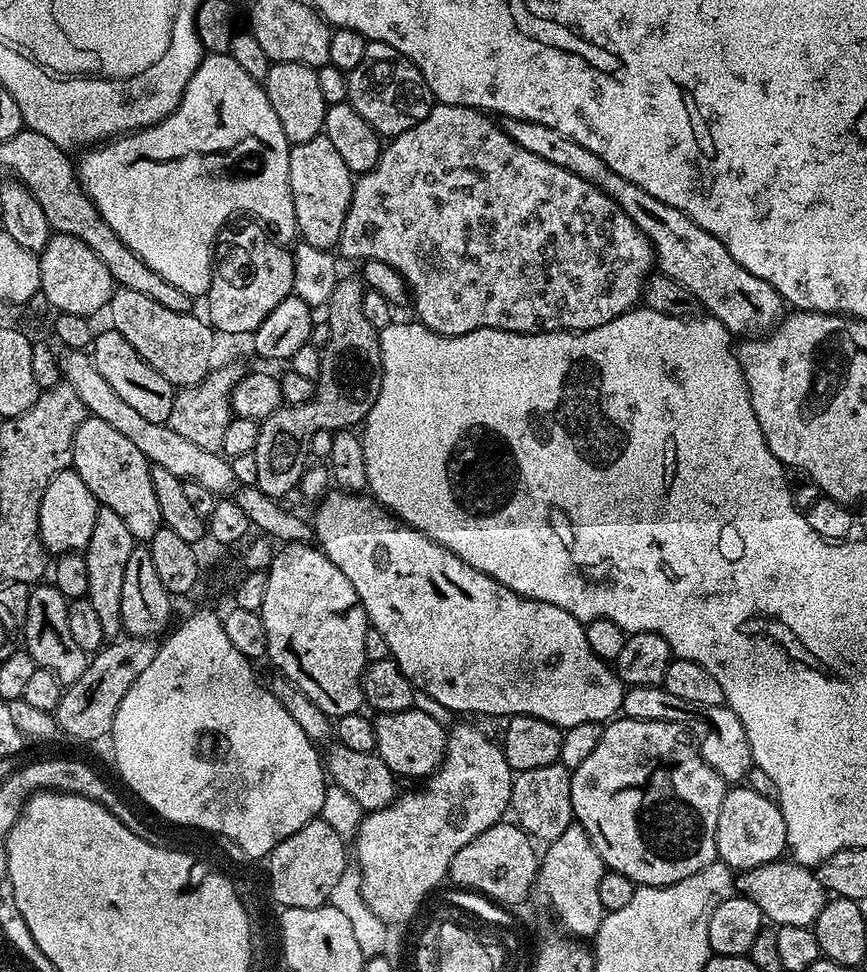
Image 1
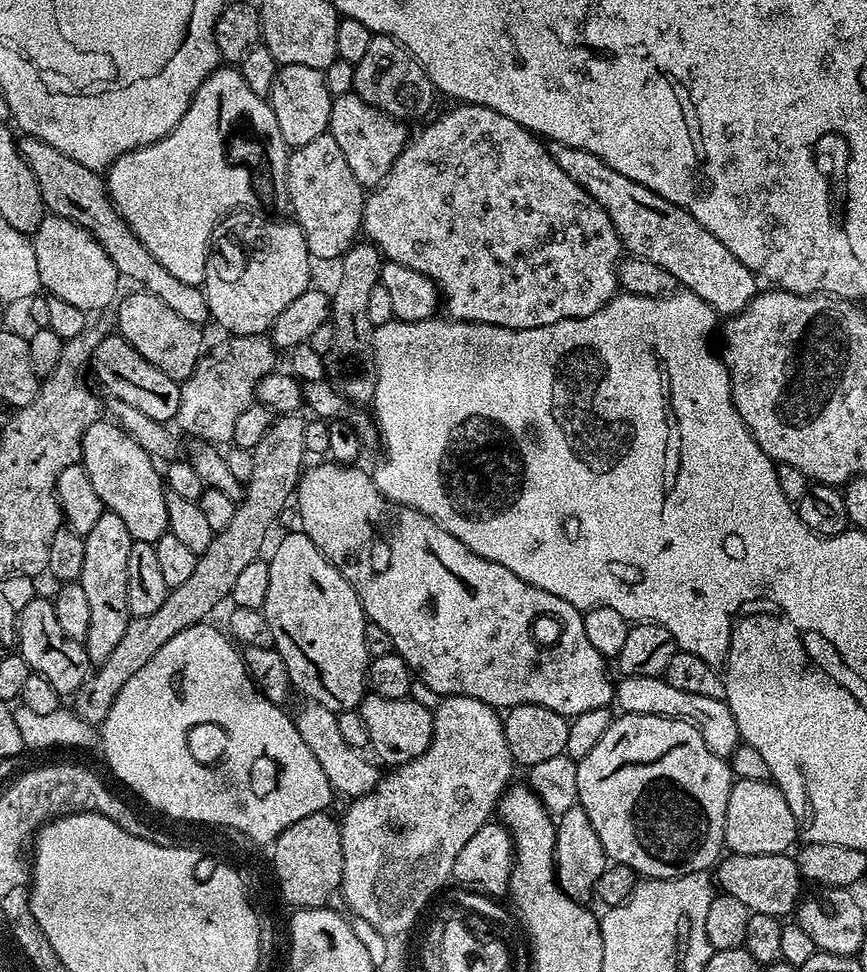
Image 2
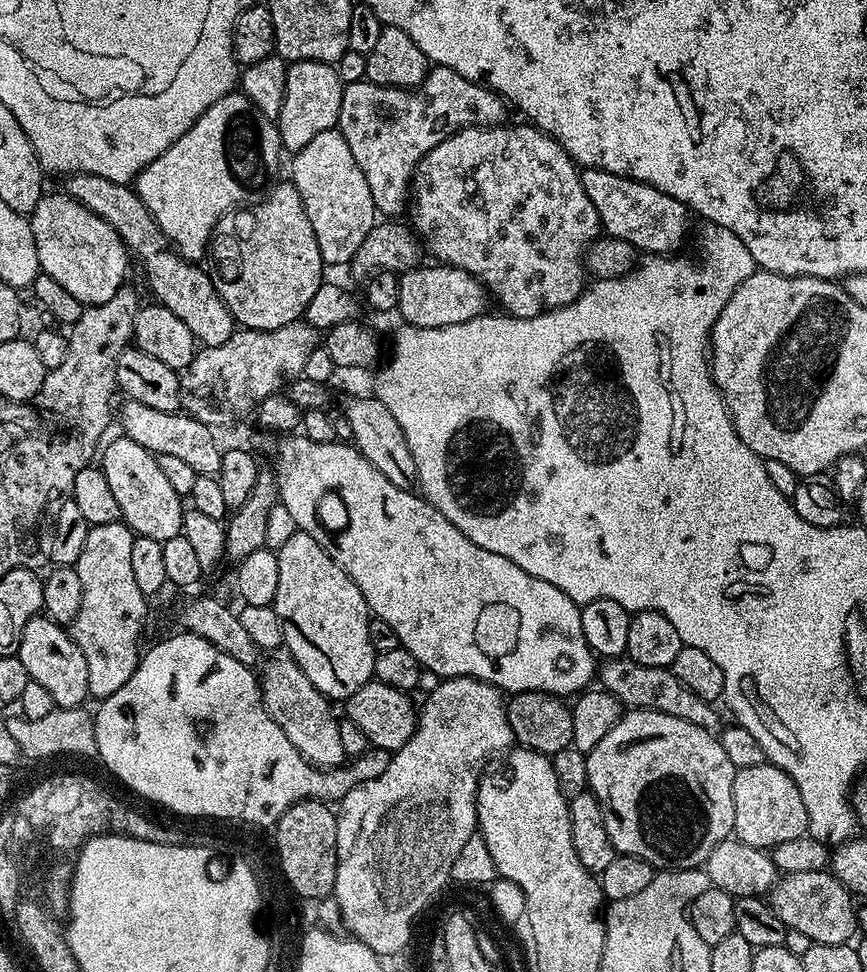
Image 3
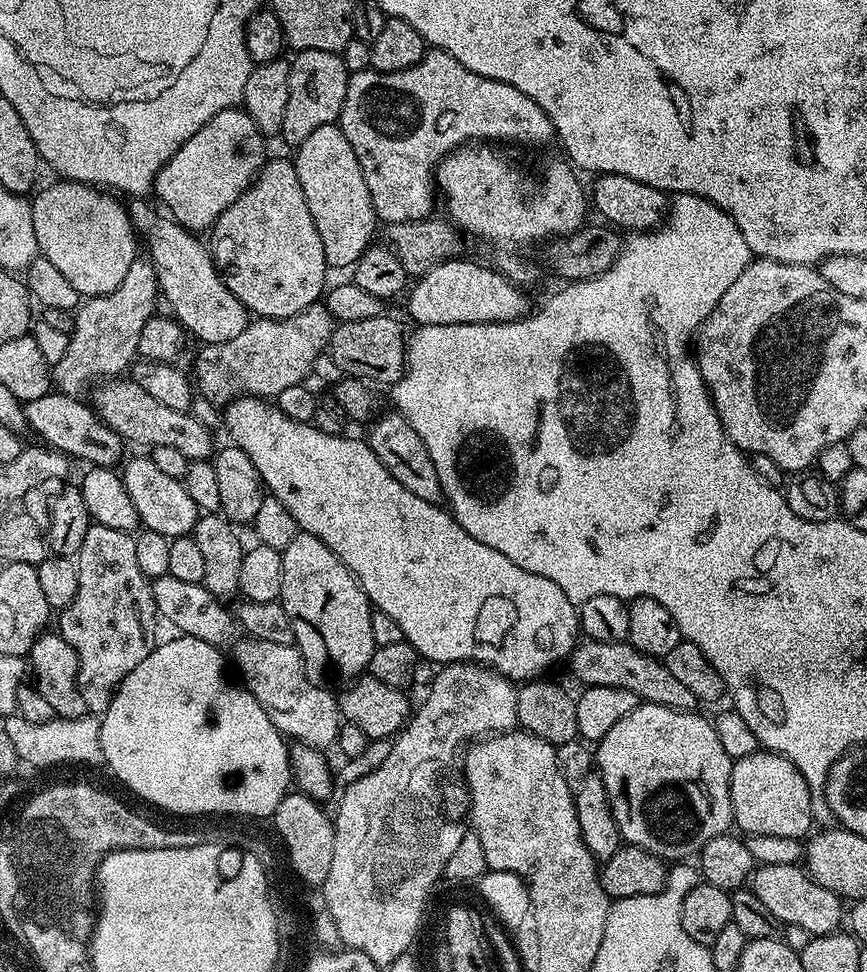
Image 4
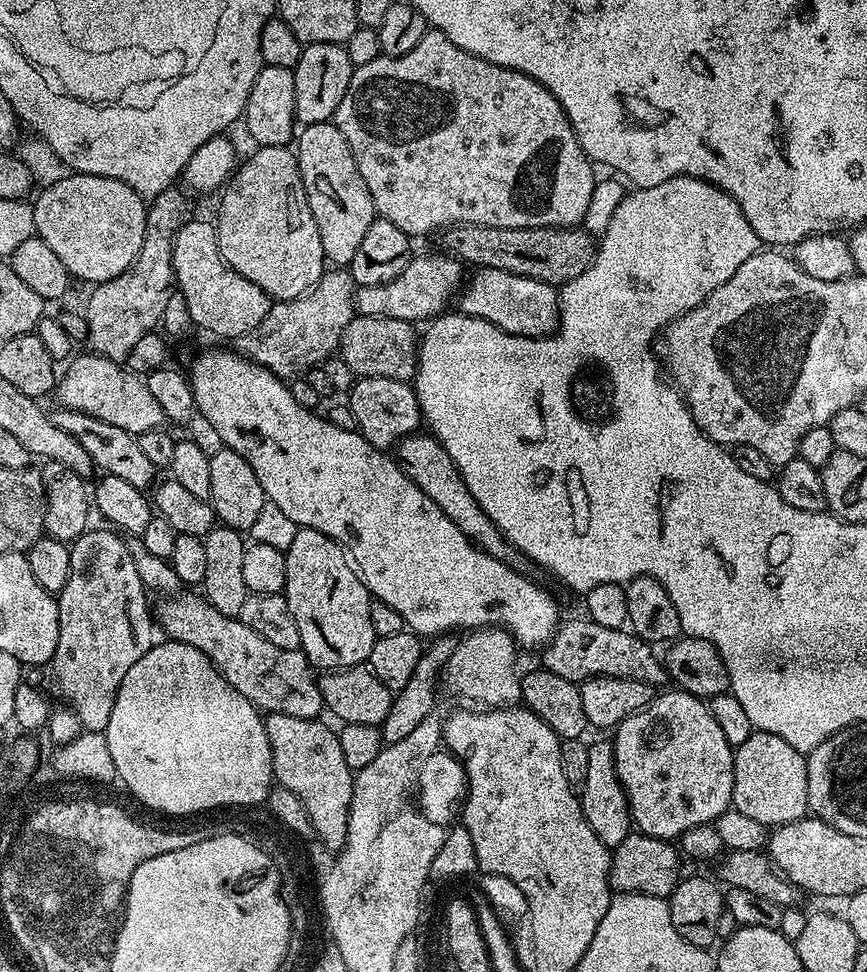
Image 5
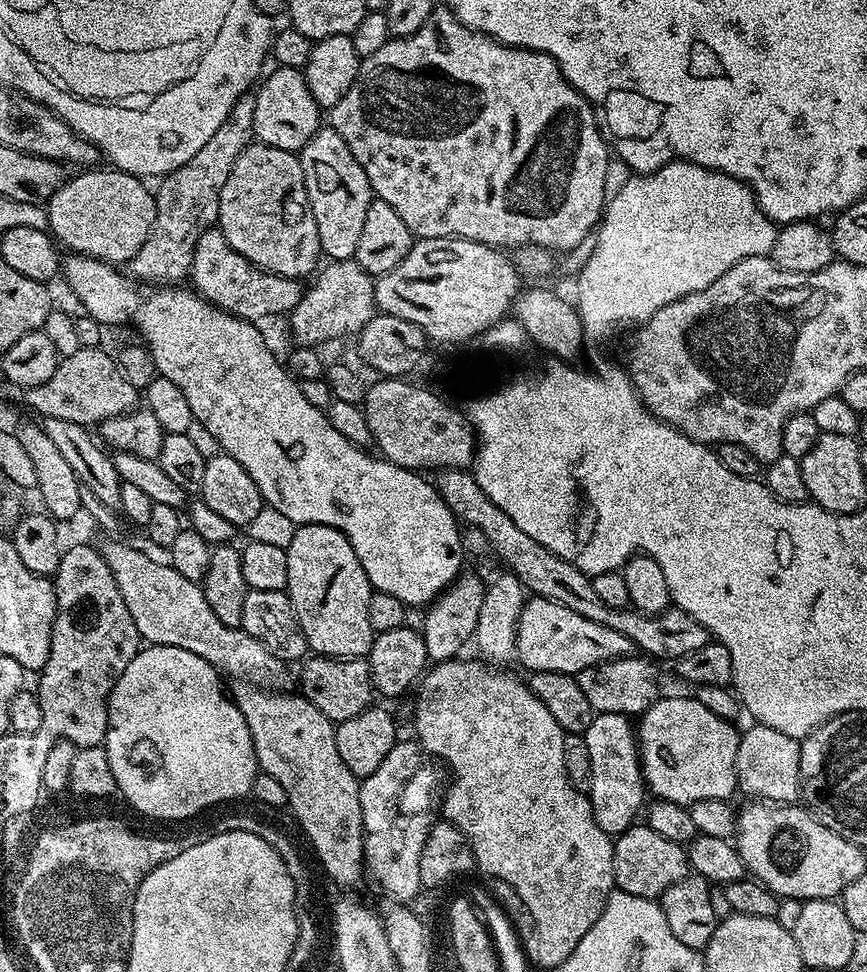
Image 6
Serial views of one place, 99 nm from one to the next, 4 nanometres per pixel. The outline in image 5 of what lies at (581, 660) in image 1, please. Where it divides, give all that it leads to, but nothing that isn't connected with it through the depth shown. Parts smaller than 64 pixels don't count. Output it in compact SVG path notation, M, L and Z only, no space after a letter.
M239 351L237 352L204 352L193 362L192 369L187 369L186 375L192 384L197 413L206 418L218 430L224 447L234 449L238 454L242 454L242 458L246 458L246 462L250 462L254 474L258 474L258 482L262 482L262 490L268 502L278 506L299 527L318 530L329 536L335 544L339 544L348 553L349 560L352 561L356 571L360 573L360 578L368 587L369 593L375 599L386 602L386 606L398 610L398 614L402 614L405 625L417 636L435 638L456 630L452 628L471 630L495 626L511 632L513 640L521 649L532 648L535 644L547 645L556 629L560 627L562 615L560 616L560 608L556 605L555 598L546 589L539 588L534 581L528 580L532 578L529 578L525 573L516 572L498 558L494 558L490 554L486 554L481 548L475 547L472 541L466 538L466 534L462 534L462 530L458 530L458 526L454 526L454 522L450 522L450 518L446 518L446 514L442 514L442 510L438 510L438 506L434 506L434 502L430 502L430 498L426 498L426 494L422 494L422 490L418 490L414 486L412 479L400 469L400 465L387 451L375 448L370 442L366 442L366 438L359 432L334 426L327 418L317 414L313 409L302 407L294 398L291 387L281 377L274 375L273 372L266 370L251 359L245 358Z

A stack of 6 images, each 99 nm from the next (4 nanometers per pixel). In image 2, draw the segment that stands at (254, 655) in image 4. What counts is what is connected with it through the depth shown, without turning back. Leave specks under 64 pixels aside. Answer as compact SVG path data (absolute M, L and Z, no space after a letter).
M308 702L305 705L300 713L295 713L296 729L298 734L302 734L302 742L306 742L306 746L310 746L310 754L314 754L314 758L318 758L317 765L322 766L324 779L332 783L333 789L339 795L341 792L342 795L348 796L347 798L365 796L368 792L374 791L382 779L382 772L379 772L381 769L363 751L351 748L342 739L335 712L326 710L326 706L321 704Z

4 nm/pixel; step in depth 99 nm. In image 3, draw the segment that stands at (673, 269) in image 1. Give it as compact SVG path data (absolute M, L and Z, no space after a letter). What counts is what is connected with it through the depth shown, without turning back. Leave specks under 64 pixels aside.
M584 168L580 172L580 181L582 190L586 190L586 198L594 202L594 210L600 215L601 229L609 237L628 242L644 254L676 254L681 251L690 217L689 209L682 202L641 180L601 168Z

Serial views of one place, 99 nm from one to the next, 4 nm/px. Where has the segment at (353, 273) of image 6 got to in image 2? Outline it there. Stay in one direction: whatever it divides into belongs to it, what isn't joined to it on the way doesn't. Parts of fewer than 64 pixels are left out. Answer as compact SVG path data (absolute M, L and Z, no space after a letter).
M229 335L228 340L221 344L216 344L207 349L200 357L198 366L180 384L180 405L175 423L180 424L181 433L189 432L197 441L211 442L216 446L224 446L229 443L234 434L234 422L238 419L238 414L246 410L256 400L256 384L264 375L273 371L277 367L277 349L267 335L259 336L234 336Z

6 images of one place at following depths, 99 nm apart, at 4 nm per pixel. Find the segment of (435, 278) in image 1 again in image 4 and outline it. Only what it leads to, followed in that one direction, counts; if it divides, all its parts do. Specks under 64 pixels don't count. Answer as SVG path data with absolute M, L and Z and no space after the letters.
M469 142L459 148L455 148L448 156L445 156L439 164L436 165L436 170L434 173L434 184L440 192L444 195L444 204L448 207L448 212L446 212L447 219L451 220L457 228L460 229L461 233L467 234L469 237L477 236L484 244L489 244L492 247L492 260L491 263L494 265L496 271L501 272L505 278L511 280L513 284L519 284L521 286L529 286L536 280L536 268L531 264L530 261L524 257L524 251L527 248L532 248L535 244L540 244L544 239L546 241L552 242L559 237L564 237L570 235L572 232L578 231L580 228L584 227L586 224L586 219L584 219L584 211L590 208L589 201L586 199L586 188L580 185L580 180L576 175L578 175L577 169L573 167L567 159L561 158L561 160L552 160L544 168L544 180L536 180L531 184L530 181L524 177L524 172L516 164L511 164L502 153L499 152L499 147L493 146L488 142Z

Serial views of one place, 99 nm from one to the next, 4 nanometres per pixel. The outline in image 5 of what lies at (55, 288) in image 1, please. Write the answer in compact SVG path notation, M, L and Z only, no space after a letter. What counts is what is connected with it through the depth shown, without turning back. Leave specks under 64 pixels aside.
M67 174L61 180L53 182L49 188L44 188L35 197L32 204L32 213L34 214L34 226L36 227L35 235L42 238L42 242L46 242L46 246L50 246L50 250L54 250L54 254L58 254L62 266L66 266L69 277L80 280L89 280L89 285L95 286L106 282L110 278L118 278L118 274L122 274L134 262L134 258L138 258L138 250L142 250L142 238L146 234L146 218L148 217L148 204L142 197L137 194L130 186L126 186L126 182L118 182L118 178L102 178L94 174Z

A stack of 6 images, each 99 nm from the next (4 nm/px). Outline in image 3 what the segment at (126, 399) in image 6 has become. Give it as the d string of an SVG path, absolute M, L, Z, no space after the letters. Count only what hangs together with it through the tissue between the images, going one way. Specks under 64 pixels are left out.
M127 399L120 412L122 416L123 435L153 454L171 454L183 459L193 467L197 475L217 475L221 468L221 447L217 446L213 429L204 423L198 422L185 412L158 411L145 406L137 400Z

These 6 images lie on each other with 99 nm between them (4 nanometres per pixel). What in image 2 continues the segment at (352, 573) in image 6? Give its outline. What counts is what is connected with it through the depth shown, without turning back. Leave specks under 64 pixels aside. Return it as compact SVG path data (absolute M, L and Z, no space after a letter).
M289 531L276 544L268 560L270 587L266 590L263 606L266 622L274 633L274 647L282 654L293 689L311 703L326 706L331 712L351 712L359 709L366 695L370 657L366 650L366 626L369 621L364 607L350 582L320 551L320 547L304 531Z

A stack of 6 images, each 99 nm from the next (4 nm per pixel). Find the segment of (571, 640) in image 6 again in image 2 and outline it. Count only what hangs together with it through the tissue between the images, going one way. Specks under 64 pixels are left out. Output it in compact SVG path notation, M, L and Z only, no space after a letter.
M620 676L614 684L614 704L624 714L639 716L668 716L672 720L685 720L699 728L706 746L714 754L728 758L737 746L742 743L738 722L734 722L734 714L727 700L705 698L702 694L689 694L670 686L663 676Z

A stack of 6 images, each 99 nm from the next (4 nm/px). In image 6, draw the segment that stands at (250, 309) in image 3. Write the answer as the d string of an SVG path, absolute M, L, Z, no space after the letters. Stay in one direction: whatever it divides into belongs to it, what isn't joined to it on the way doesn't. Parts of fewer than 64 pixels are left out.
M259 142L248 144L246 150L238 154L234 170L230 170L230 178L226 178L226 186L222 186L216 224L226 242L230 242L230 246L234 246L242 258L270 274L286 278L311 277L321 263L318 226L310 210L300 158L295 152L278 150L278 146L266 146Z

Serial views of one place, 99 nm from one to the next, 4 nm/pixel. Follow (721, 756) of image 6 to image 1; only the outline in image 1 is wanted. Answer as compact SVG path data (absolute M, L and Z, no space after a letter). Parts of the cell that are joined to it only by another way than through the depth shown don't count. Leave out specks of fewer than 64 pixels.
M616 718L603 725L604 733L598 738L598 746L586 757L586 762L578 766L572 772L572 815L575 823L581 824L590 834L590 842L594 842L594 850L602 858L605 869L622 874L630 878L632 883L645 888L657 888L678 882L682 878L690 878L690 874L698 874L706 866L710 866L717 859L716 855L716 831L718 830L718 810L722 810L726 782L709 766L704 757L700 755L700 749L690 737L684 733L685 725L674 720L630 720Z

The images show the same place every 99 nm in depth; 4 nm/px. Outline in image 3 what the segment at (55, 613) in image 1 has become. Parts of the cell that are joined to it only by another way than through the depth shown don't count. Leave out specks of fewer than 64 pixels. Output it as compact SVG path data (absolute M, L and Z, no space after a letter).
M43 614L26 622L20 635L18 655L22 666L26 666L29 680L38 682L38 686L43 686L49 692L55 707L78 708L85 703L83 700L89 699L86 657L72 641L69 629L65 625L56 624Z

